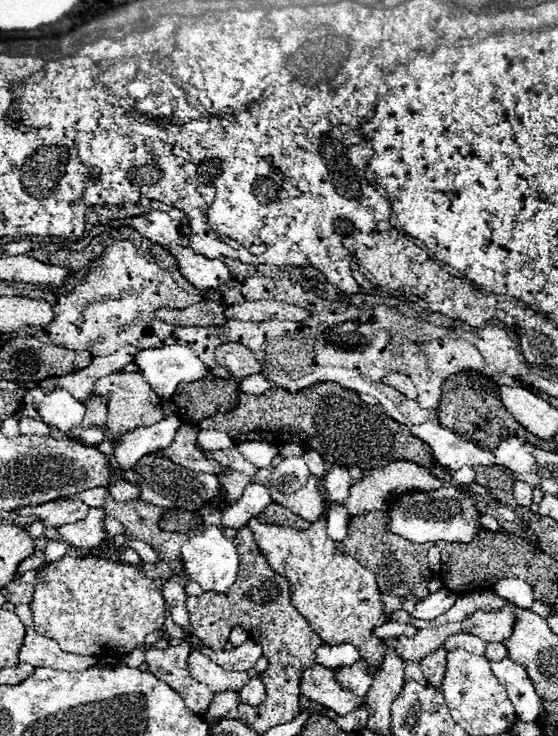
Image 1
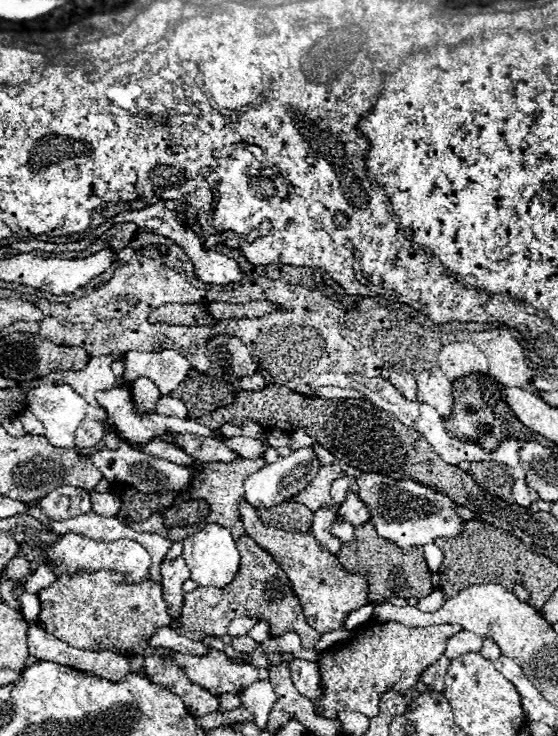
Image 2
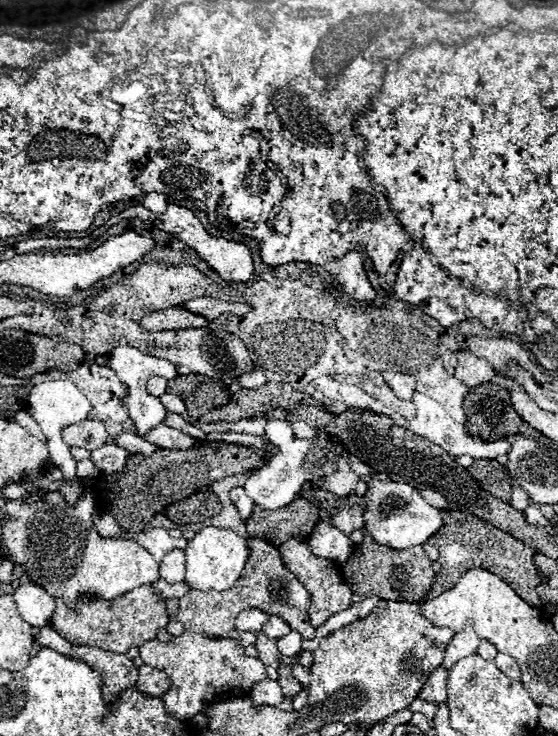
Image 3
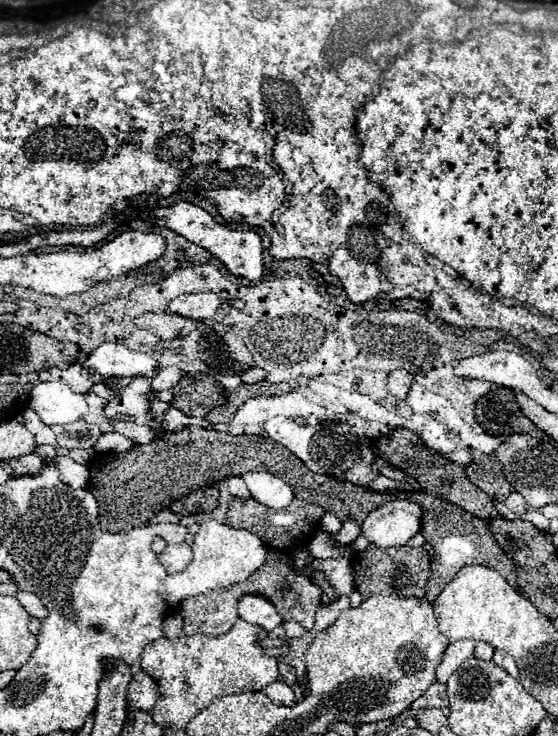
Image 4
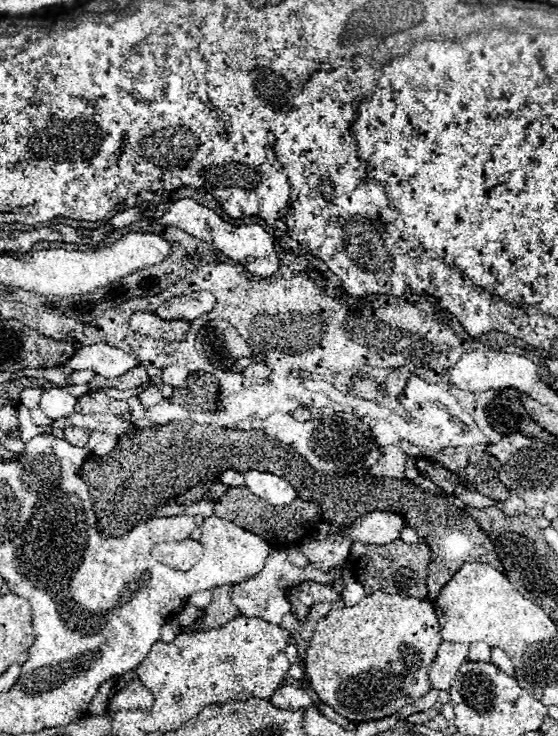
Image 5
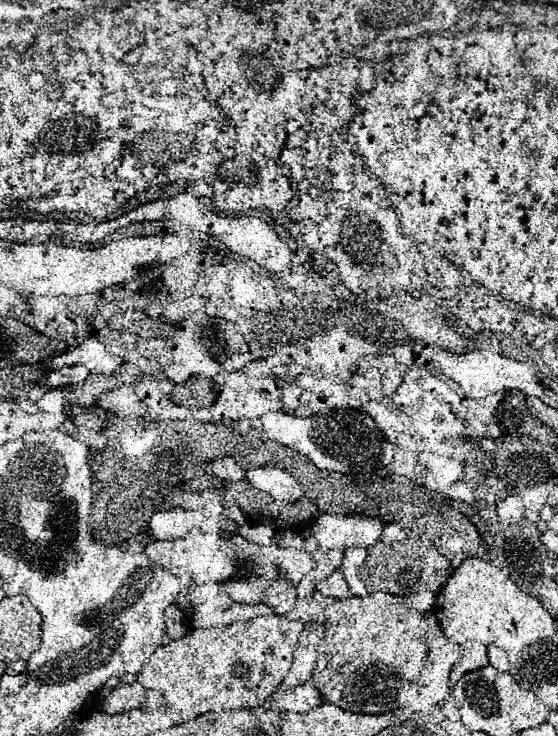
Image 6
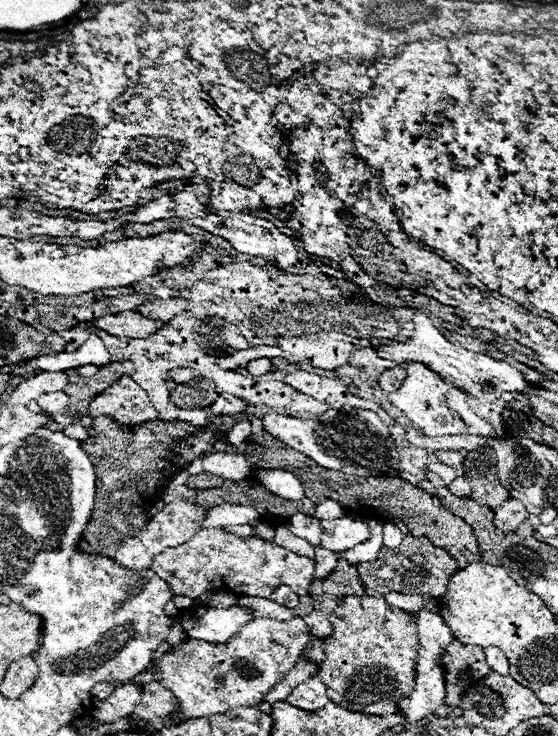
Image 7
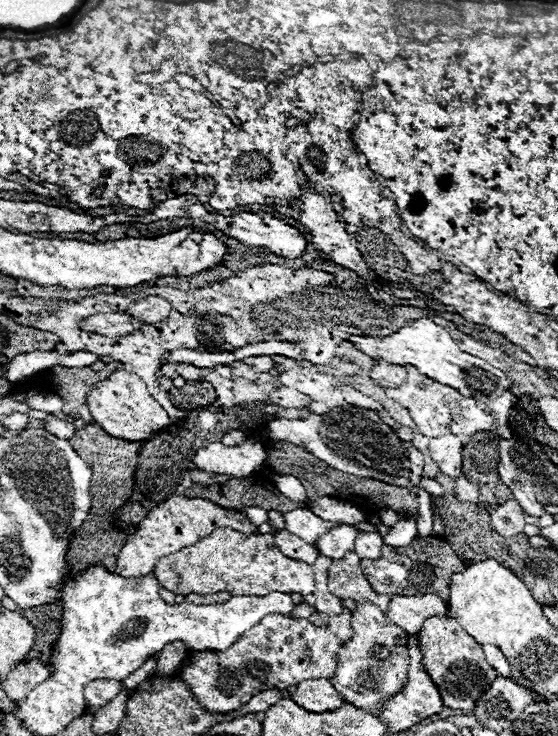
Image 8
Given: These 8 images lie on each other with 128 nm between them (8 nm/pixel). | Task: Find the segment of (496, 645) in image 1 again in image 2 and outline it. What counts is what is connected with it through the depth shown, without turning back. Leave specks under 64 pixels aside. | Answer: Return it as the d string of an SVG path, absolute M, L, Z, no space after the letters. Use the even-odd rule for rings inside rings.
M484 638L484 644L482 644L480 654L484 654L484 658L488 658L488 660L496 660L496 658L502 656L500 648L496 646L496 642L494 640L488 640L488 638Z

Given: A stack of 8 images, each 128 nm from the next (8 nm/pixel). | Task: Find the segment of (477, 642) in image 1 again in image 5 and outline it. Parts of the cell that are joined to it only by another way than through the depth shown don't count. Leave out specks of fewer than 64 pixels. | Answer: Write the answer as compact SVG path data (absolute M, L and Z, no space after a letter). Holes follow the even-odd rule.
M442 642L442 646L436 654L436 662L428 670L430 686L436 690L448 690L458 668L460 668L460 664L468 658L468 650L470 650L468 644Z

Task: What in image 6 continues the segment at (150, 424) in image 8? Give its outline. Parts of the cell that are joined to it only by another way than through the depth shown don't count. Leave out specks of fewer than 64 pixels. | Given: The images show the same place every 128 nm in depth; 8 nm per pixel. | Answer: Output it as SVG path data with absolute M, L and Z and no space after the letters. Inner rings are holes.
M130 384L112 388L110 392L102 394L102 396L96 400L96 406L98 406L98 408L114 410L116 414L120 414L120 416L124 416L124 418L142 416L142 414L146 412L146 406L136 398L136 394L134 394L134 390L132 390Z

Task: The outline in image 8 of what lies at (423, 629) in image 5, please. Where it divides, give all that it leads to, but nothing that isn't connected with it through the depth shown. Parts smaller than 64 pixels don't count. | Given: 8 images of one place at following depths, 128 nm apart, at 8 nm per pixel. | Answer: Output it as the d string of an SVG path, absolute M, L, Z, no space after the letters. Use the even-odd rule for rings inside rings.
M356 602L356 610L352 612L352 634L346 642L342 642L338 654L336 654L336 672L330 678L332 686L336 686L338 694L344 694L344 700L356 708L362 708L364 712L370 714L380 714L380 710L384 708L384 698L390 698L392 694L398 694L408 680L408 634L394 624L386 624L386 614L372 602Z

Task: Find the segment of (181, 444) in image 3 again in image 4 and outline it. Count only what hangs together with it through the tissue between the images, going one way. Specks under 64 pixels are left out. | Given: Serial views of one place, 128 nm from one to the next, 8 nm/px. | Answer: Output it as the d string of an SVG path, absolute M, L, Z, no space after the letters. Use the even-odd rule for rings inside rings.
M122 420L114 422L114 430L128 436L128 438L132 438L134 442L144 442L144 444L152 442L152 438L158 438L160 434L166 432L164 428L148 428L144 424L140 426L136 422L122 422Z

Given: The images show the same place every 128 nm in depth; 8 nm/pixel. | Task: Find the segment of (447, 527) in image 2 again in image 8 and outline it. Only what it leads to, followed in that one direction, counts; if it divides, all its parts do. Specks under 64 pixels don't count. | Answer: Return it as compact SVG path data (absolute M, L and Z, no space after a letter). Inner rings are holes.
M338 524L332 526L326 534L322 534L316 542L316 548L322 556L328 556L332 560L344 558L348 550L354 550L354 540L360 532L350 524Z

